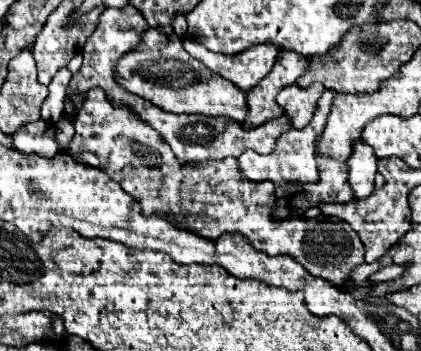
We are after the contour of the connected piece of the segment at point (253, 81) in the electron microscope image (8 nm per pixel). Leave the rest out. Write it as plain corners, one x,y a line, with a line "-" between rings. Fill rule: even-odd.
184,40
184,48
192,58
200,60
206,68
210,68
210,72
230,80
244,92
252,90
270,72
278,54
278,46
268,42
250,46
246,48
246,52
238,52
234,56
214,54
194,40

